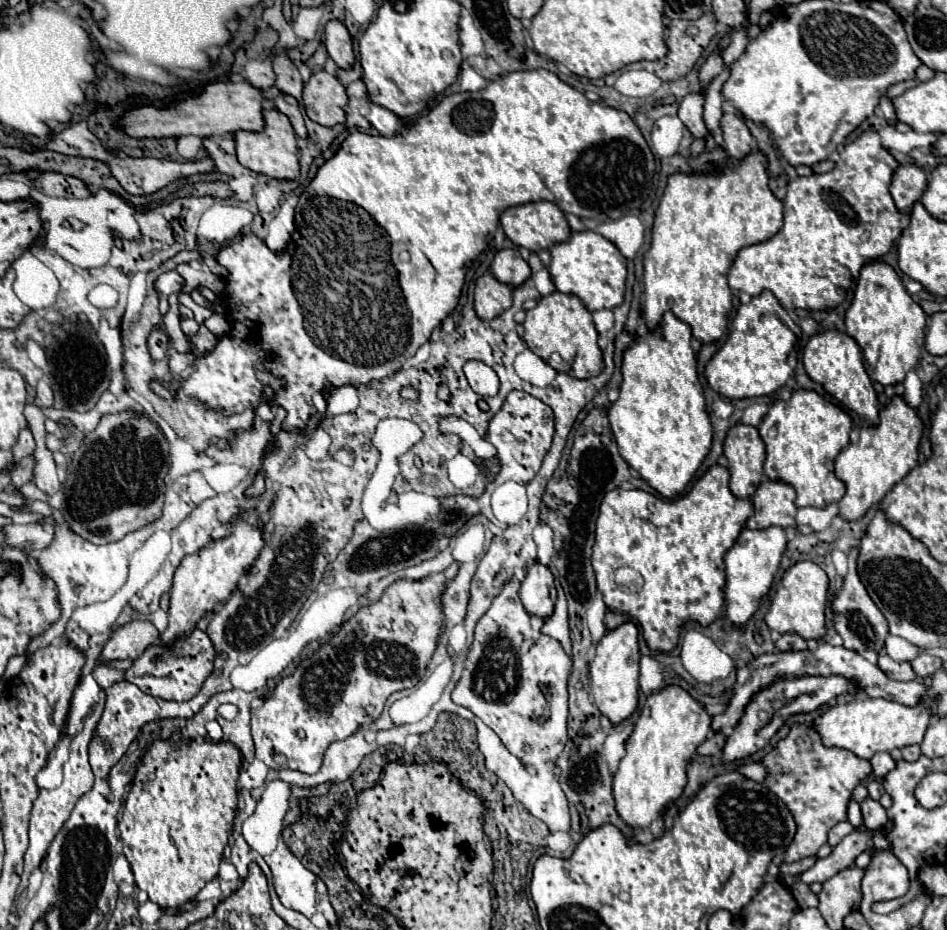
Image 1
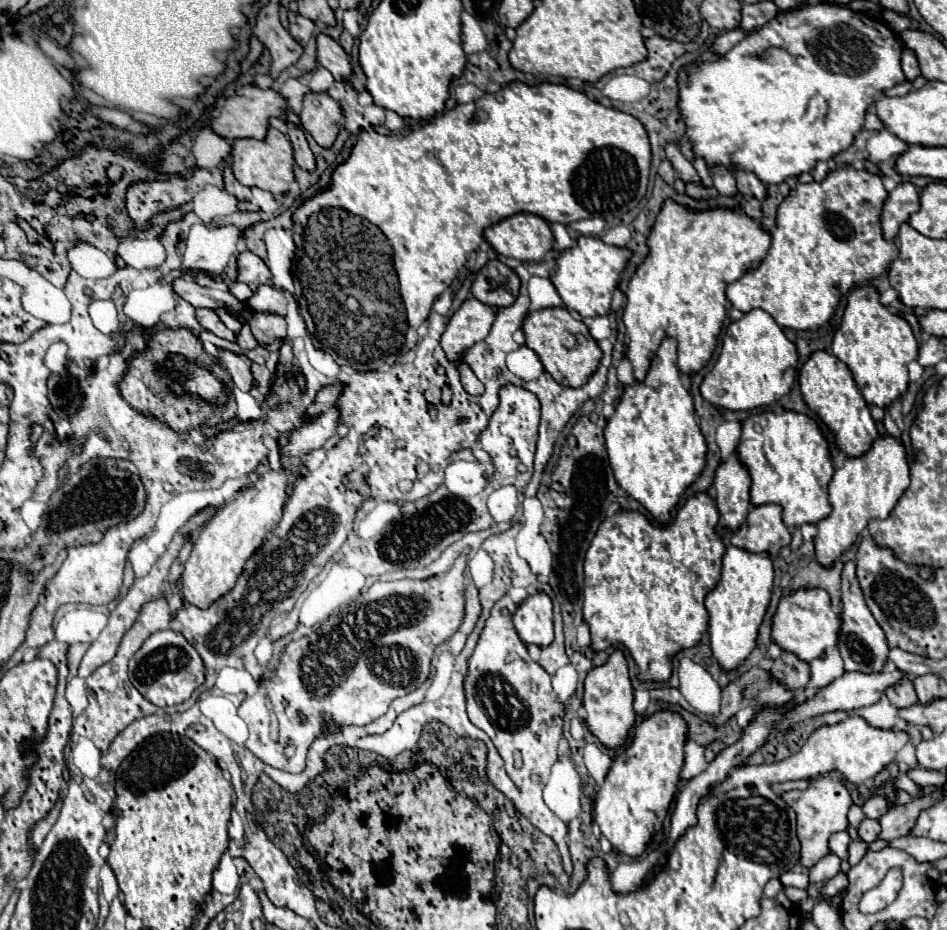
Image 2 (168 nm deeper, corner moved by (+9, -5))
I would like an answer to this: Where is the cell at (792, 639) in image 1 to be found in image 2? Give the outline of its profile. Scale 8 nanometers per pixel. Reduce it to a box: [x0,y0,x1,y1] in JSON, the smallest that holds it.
[770,652,810,690]

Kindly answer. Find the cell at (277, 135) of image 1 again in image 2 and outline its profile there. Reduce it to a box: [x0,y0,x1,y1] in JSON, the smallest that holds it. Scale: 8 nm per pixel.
[232,128,294,194]

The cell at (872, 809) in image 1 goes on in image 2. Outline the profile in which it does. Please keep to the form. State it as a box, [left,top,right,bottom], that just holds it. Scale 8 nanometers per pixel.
[858,818,880,844]

